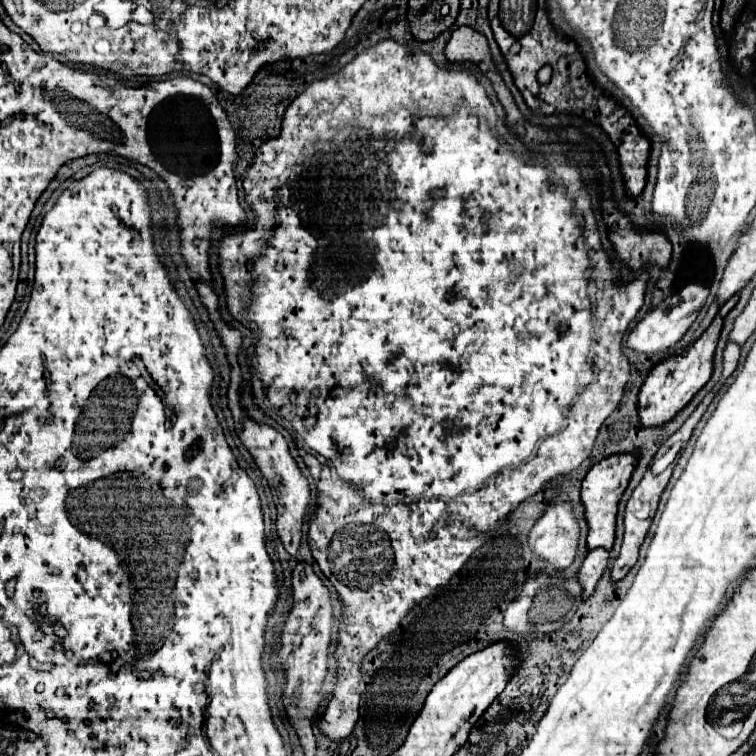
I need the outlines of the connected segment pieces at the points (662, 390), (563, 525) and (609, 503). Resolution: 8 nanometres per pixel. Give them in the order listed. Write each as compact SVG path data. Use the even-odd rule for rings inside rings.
M738 294L720 308L720 312L716 314L714 322L692 344L692 348L688 346L686 352L682 352L682 356L672 356L672 358L660 362L648 374L648 378L644 380L644 384L642 384L640 392L638 392L638 416L640 416L640 424L642 426L664 426L666 422L670 422L694 398L694 394L710 380L710 374L712 374L712 356L714 356L716 342L718 342L718 334L722 330L722 320L732 310L732 306L736 304L736 300L738 300Z
M562 494L556 498L556 506L550 506L534 524L528 534L528 544L554 570L564 570L572 564L578 546L578 522L572 516L568 496Z
M616 454L616 456L608 456L602 462L598 462L596 466L592 466L592 470L586 474L584 482L582 482L582 506L584 506L584 516L588 522L588 538L586 538L586 548L594 550L594 548L604 548L610 550L614 544L614 530L616 530L616 510L618 510L618 500L622 496L622 492L628 486L628 480L632 476L632 470L636 466L636 456L634 454Z

